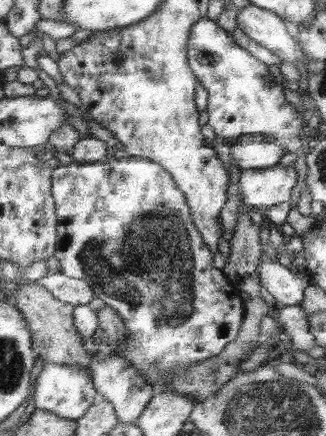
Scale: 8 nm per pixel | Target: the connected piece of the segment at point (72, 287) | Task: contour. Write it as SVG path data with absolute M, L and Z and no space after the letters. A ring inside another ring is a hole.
M61 271L48 273L38 283L51 290L57 299L74 306L90 304L97 297L91 283L72 278Z

